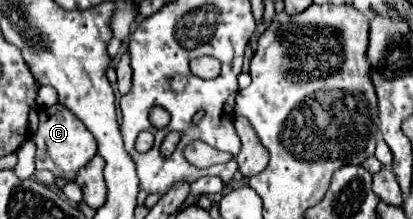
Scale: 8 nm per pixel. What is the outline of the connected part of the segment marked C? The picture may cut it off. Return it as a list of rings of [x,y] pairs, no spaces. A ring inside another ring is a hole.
[[[60,103],[52,107],[44,107],[38,111],[38,131],[34,133],[32,141],[36,143],[36,169],[48,169],[56,177],[74,179],[78,169],[84,167],[96,155],[96,139],[84,127],[80,119],[76,119],[66,107]]]

